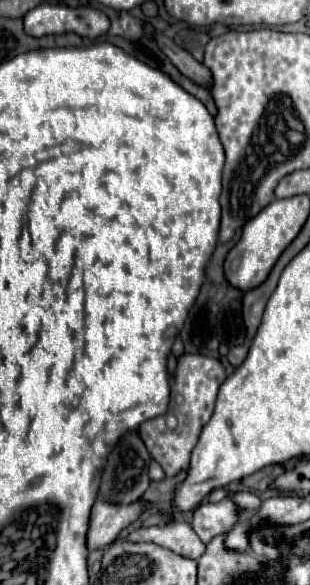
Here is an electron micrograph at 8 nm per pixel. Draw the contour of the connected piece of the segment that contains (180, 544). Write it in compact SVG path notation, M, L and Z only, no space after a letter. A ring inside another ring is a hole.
M177 520L169 522L165 526L151 526L151 528L139 528L129 534L131 542L155 542L179 556L199 560L205 552L205 544L199 540L199 536L193 532L191 524Z

